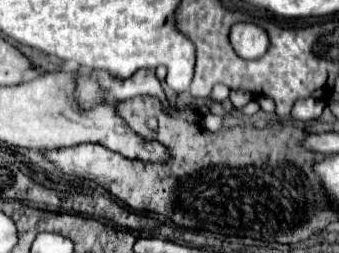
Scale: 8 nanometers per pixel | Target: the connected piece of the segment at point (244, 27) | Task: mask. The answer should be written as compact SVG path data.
M235 23L229 39L237 55L243 59L259 59L269 49L267 31L255 23Z

